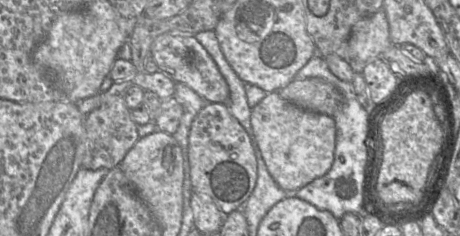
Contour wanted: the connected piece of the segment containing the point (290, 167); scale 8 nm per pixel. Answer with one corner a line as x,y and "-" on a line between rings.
274,91
251,109
250,121
268,172
282,189
297,191
331,168
336,139
333,117
301,108

